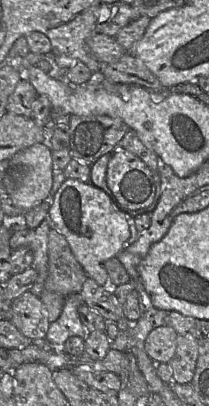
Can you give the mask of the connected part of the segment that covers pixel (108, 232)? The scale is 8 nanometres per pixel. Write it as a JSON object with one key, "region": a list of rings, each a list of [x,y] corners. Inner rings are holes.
{"region":[[[72,178],[61,184],[48,210],[51,228],[56,229],[65,238],[86,275],[109,293],[113,293],[116,287],[109,281],[104,262],[117,257],[125,249],[125,242],[130,237],[125,216],[125,213],[112,204],[110,197],[103,190],[90,182],[84,183]]]}

